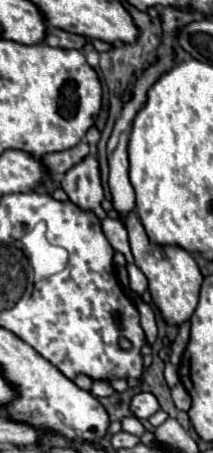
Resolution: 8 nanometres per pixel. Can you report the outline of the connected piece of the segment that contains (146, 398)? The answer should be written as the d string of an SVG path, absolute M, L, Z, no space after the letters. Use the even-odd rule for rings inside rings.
M138 393L134 399L132 399L132 405L130 405L132 413L138 417L138 419L148 419L150 415L154 415L160 405L156 401L156 397L152 393Z

